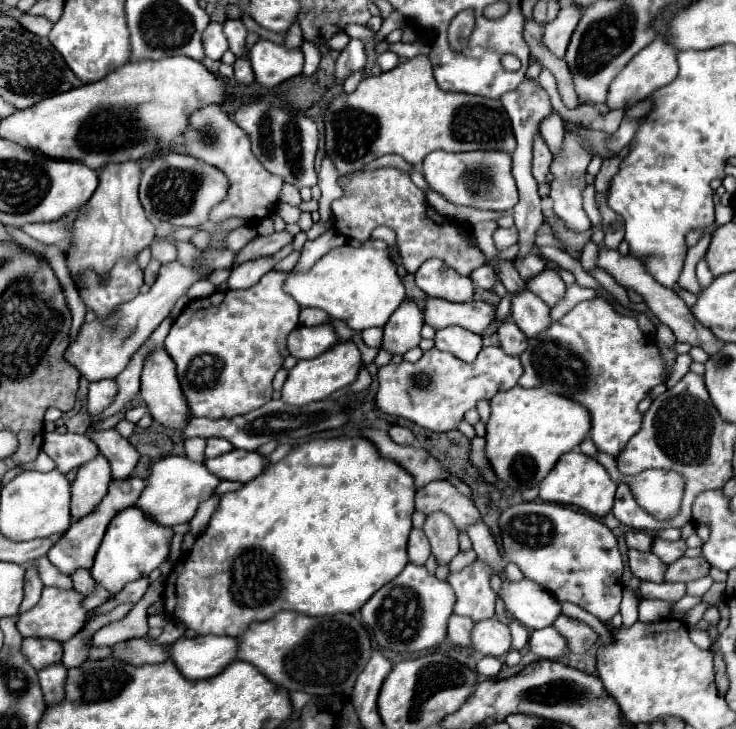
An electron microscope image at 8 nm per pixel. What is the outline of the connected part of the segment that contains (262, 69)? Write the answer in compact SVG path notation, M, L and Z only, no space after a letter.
M259 40L249 52L249 62L253 66L255 80L267 88L279 86L303 72L303 52L271 40Z

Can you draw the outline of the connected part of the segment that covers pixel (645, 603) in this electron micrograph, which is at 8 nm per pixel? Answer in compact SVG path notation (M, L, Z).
M641 600L641 608L639 608L639 622L657 622L669 616L673 604L663 602L663 600Z

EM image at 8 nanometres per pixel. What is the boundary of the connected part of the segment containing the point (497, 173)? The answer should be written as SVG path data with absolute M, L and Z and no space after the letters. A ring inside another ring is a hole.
M443 150L431 152L421 172L429 184L429 190L441 194L447 202L457 206L471 206L479 210L511 210L517 204L517 186L511 176L511 154L499 150L475 150L449 154Z

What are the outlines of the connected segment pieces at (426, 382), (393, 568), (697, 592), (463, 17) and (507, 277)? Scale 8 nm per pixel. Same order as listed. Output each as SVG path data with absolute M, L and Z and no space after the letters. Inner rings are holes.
M491 346L491 348L483 348L477 356L475 362L463 362L455 356L451 356L449 352L441 352L437 348L425 352L417 362L399 362L393 364L389 362L387 366L381 366L377 372L377 380L379 380L379 392L377 392L377 408L385 414L391 416L399 416L405 420L415 422L417 426L429 430L429 432L449 432L455 430L459 426L459 422L463 420L465 412L475 410L479 400L491 400L497 392L509 390L517 384L517 380L523 376L523 366L521 360L515 356L505 354L501 348Z
M339 436L332 438L314 438L303 444L295 444L293 450L279 460L277 464L267 466L261 476L247 482L243 488L235 492L227 492L221 496L217 510L213 512L205 532L197 538L193 550L185 560L179 560L171 570L165 584L165 610L167 614L181 620L187 628L193 628L199 634L215 634L215 636L239 636L247 630L247 624L253 620L269 620L281 610L303 612L307 616L325 616L339 612L357 612L377 588L385 586L401 568L407 564L407 538L413 528L411 516L415 512L415 482L413 476L401 468L397 462L379 456L379 450L365 436Z
M705 576L703 580L693 580L693 582L687 584L687 594L701 598L711 588L711 584L713 584L713 578L711 576Z
M463 10L453 18L453 22L449 26L449 42L453 44L453 48L459 50L467 44L473 24L475 24L475 14L471 10Z
M505 260L505 262L499 262L499 270L501 270L501 282L505 284L505 288L511 292L511 294L515 294L515 292L519 292L519 290L523 290L525 288L525 280L519 276L519 272L513 268L513 264L511 264L511 260Z

